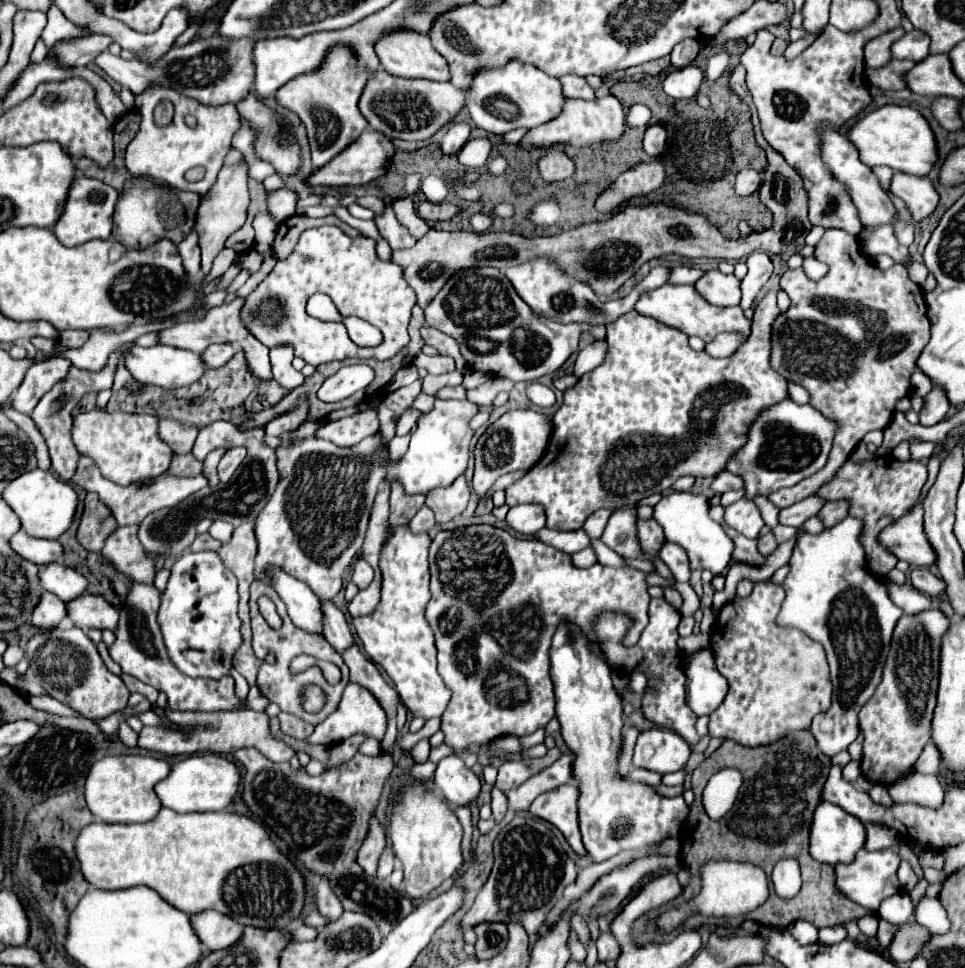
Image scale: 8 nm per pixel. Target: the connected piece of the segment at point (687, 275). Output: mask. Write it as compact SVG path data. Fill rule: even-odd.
M674 267L672 269L672 275L670 275L670 283L696 283L700 277L704 275L702 269L696 269L696 267Z

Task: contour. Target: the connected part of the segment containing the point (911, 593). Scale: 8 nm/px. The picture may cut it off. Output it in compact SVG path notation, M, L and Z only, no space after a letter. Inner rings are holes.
M890 579L884 581L886 583L886 589L890 591L890 599L908 615L914 615L914 613L920 613L924 609L930 607L930 597L924 597L924 593L920 593L918 589L914 589L910 583L904 583L904 585L898 585L898 583L892 583Z

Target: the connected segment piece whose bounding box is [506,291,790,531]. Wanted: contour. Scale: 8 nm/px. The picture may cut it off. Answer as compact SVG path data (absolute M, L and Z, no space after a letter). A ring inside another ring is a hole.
M770 291L754 309L748 341L726 359L714 359L706 351L690 349L682 331L636 311L610 323L606 327L608 357L564 393L564 405L554 413L554 431L544 457L518 483L506 489L506 503L510 507L540 503L548 529L576 531L602 507L636 505L652 493L670 489L678 477L714 477L724 471L726 459L746 443L746 431L756 415L790 397L788 379L770 367L770 327L778 315L776 291Z

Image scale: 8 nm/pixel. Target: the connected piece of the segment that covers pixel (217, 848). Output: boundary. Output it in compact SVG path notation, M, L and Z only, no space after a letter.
M162 809L156 819L138 825L90 823L82 829L76 841L76 855L86 881L98 889L128 889L134 885L148 885L168 903L180 911L186 911L188 915L214 909L232 917L244 927L286 929L290 921L300 917L306 903L306 883L302 871L276 847L266 831L266 825L248 815L228 811L176 813L172 809Z

